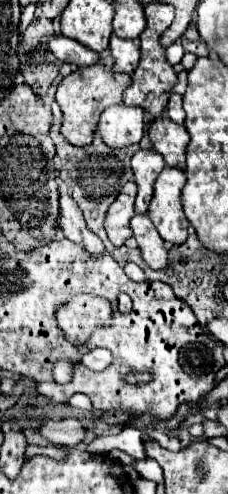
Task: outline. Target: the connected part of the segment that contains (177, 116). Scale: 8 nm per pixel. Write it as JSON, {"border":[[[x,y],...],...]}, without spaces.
{"border":[[[170,94],[170,102],[168,102],[168,118],[172,118],[174,122],[182,124],[184,122],[184,108],[182,108],[182,96],[180,94]]]}

